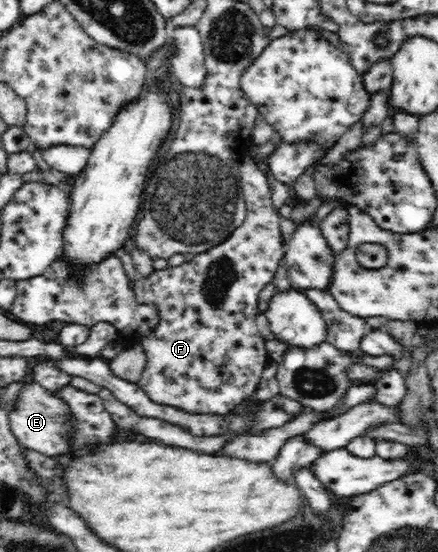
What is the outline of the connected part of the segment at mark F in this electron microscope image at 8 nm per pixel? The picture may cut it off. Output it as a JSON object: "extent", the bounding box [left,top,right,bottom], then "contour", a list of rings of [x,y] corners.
{"extent":[136,154,286,414],"contour":[[[246,154],[242,158],[240,180],[246,215],[243,223],[230,233],[222,244],[195,254],[192,260],[179,266],[154,269],[148,276],[136,280],[136,300],[140,304],[155,304],[160,309],[158,332],[144,340],[146,366],[137,385],[156,404],[182,408],[192,414],[224,414],[236,408],[244,398],[252,397],[258,388],[264,367],[270,362],[265,340],[256,327],[256,315],[261,292],[274,280],[286,247],[280,229],[280,213],[269,192],[265,170]]]}

